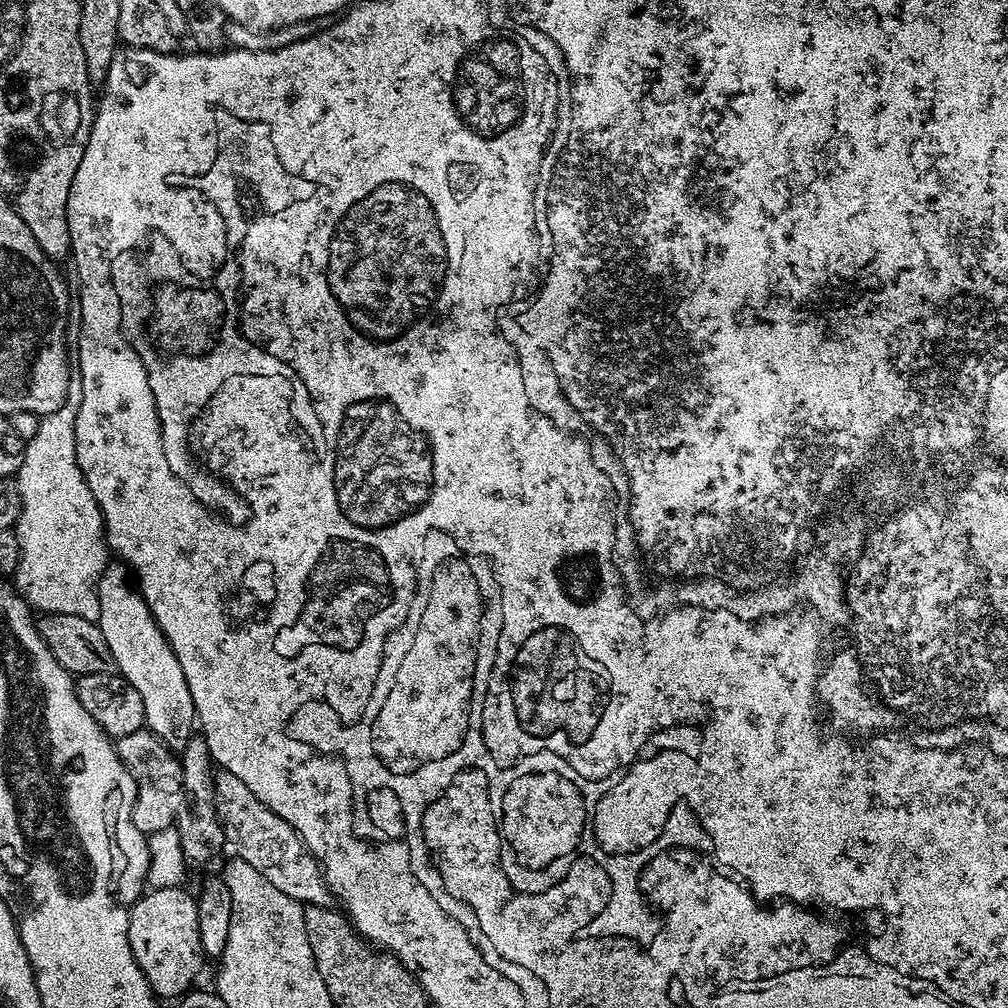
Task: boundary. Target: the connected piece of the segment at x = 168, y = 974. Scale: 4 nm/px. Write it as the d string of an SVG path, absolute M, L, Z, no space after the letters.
M183 887L158 889L145 891L140 899L132 905L128 911L128 937L130 938L130 950L142 970L142 974L148 980L153 993L157 997L172 996L179 998L193 987L192 979L200 972L200 935L198 934L198 910L192 894L183 892Z

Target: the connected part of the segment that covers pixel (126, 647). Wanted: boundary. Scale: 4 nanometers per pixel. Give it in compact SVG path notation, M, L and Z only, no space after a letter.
M110 562L104 567L104 573L96 587L98 590L98 606L100 607L99 626L102 638L106 638L106 646L110 646L112 663L115 671L123 676L138 695L144 707L144 723L148 731L164 741L173 750L183 750L194 735L197 727L196 711L190 698L190 686L186 686L186 674L182 674L182 666L178 666L178 658L170 646L170 642L162 634L154 614L150 614L150 606L146 606L143 594L130 579L130 572L123 563Z

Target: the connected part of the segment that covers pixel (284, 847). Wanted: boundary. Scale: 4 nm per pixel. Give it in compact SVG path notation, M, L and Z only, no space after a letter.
M220 770L214 776L215 810L224 838L232 846L237 859L250 863L272 886L305 905L331 908L335 905L335 893L323 883L323 868L307 850L304 840L285 819L259 802L234 774Z

